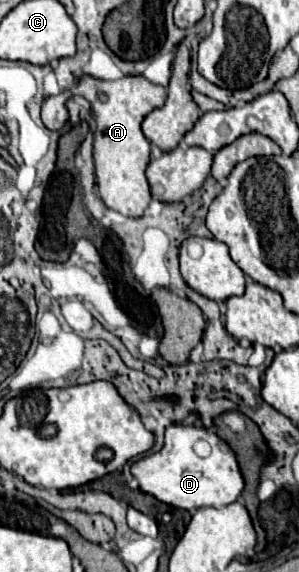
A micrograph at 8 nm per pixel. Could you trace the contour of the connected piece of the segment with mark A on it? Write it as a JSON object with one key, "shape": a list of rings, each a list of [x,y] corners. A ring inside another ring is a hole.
{"shape":[[[82,76],[74,94],[84,96],[94,110],[94,164],[100,200],[106,208],[130,218],[140,218],[150,204],[146,168],[150,162],[150,142],[142,134],[142,120],[166,102],[166,88],[150,84],[144,76],[124,76],[116,82],[104,82]]]}

